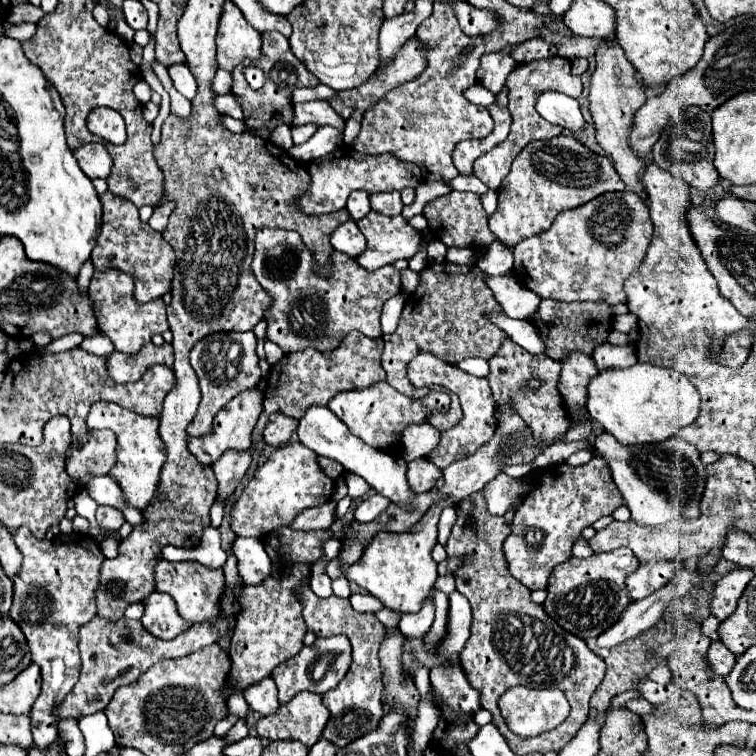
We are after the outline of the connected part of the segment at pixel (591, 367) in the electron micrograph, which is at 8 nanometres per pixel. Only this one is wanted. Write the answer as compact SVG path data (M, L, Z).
M570 351L562 361L562 371L558 379L558 391L566 403L566 407L574 407L576 411L586 409L586 385L592 375L596 375L596 363L592 355Z

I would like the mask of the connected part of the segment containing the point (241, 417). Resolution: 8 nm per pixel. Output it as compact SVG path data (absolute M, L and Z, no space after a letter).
M252 387L248 391L242 391L216 415L216 419L214 419L216 431L206 437L188 437L188 449L198 457L198 461L202 465L212 465L228 449L248 449L252 429L262 413L262 401L264 401L264 391L260 387Z

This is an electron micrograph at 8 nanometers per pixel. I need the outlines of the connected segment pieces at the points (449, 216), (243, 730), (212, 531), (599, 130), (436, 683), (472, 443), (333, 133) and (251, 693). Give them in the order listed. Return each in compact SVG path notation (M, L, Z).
M452 191L448 195L442 195L434 201L430 201L424 207L424 215L428 217L428 227L436 239L442 239L444 245L456 245L456 247L470 247L476 253L480 251L480 245L490 245L496 237L488 229L486 211L482 207L480 195L470 191Z
M238 721L228 733L226 733L226 739L228 741L232 741L232 743L236 743L236 741L240 741L240 739L244 739L248 735L248 725L244 723L244 721Z
M208 525L202 535L202 543L196 549L184 549L182 559L196 559L206 567L222 567L226 561L226 551L220 545L220 529Z
M612 43L612 47L604 47L600 55L596 55L596 71L592 73L592 83L590 83L590 113L594 119L594 129L596 129L596 139L600 147L612 155L614 167L622 181L630 185L634 193L640 193L642 199L646 199L642 185L638 181L638 171L644 167L644 161L636 159L632 151L628 151L628 123L632 123L634 113L644 105L646 95L640 91L640 83L636 83L636 71L632 63L626 59L622 47L618 43Z
M438 665L430 671L430 683L444 703L454 707L454 711L476 713L480 711L480 691L474 689L460 665Z
M420 351L408 363L408 379L414 387L428 387L430 383L438 383L440 387L446 387L448 391L454 391L460 397L464 417L460 419L460 423L456 427L442 433L438 447L428 455L428 459L432 463L436 463L440 469L446 469L454 461L460 461L460 459L476 453L478 447L482 447L492 437L492 431L496 429L496 401L490 391L488 379L474 377L474 375L458 369L456 365L450 365L450 363L438 359L434 353L428 353L428 351Z
M320 127L306 143L302 145L294 145L288 153L292 157L296 157L296 161L308 163L312 159L324 157L330 151L334 151L338 145L342 143L342 131L334 129L334 127Z
M270 677L264 679L264 683L256 683L256 687L248 687L248 691L244 691L244 699L252 711L264 717L274 715L280 709L278 689Z

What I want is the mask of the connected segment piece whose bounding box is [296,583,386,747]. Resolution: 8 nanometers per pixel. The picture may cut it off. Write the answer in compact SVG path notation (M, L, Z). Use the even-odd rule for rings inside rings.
M302 585L296 591L302 603L302 615L306 621L308 631L312 633L344 633L352 643L352 669L348 675L334 687L332 691L322 695L326 709L330 711L330 719L322 733L322 739L334 743L336 747L346 747L348 743L360 739L368 731L376 731L382 717L382 667L378 661L378 647L384 637L384 625L376 619L374 613L358 613L352 609L348 599L342 597L328 597L322 599L314 595L310 585Z

